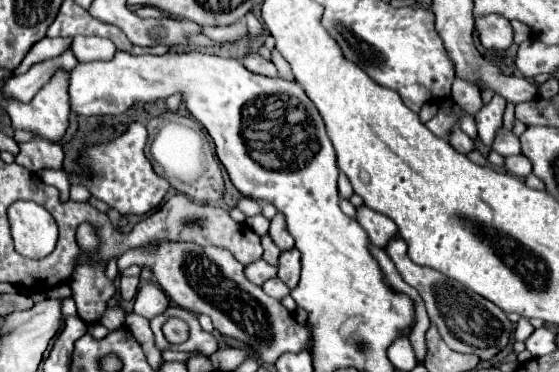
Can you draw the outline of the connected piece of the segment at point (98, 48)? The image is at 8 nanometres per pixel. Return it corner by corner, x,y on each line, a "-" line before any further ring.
76,36
72,42
72,52
78,62
90,62
90,60
110,60
116,54
116,48
106,38

